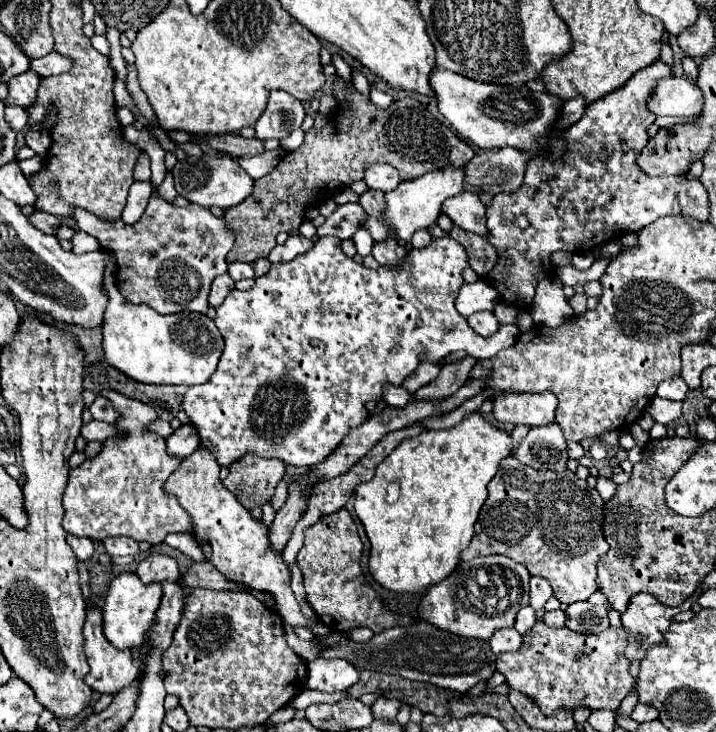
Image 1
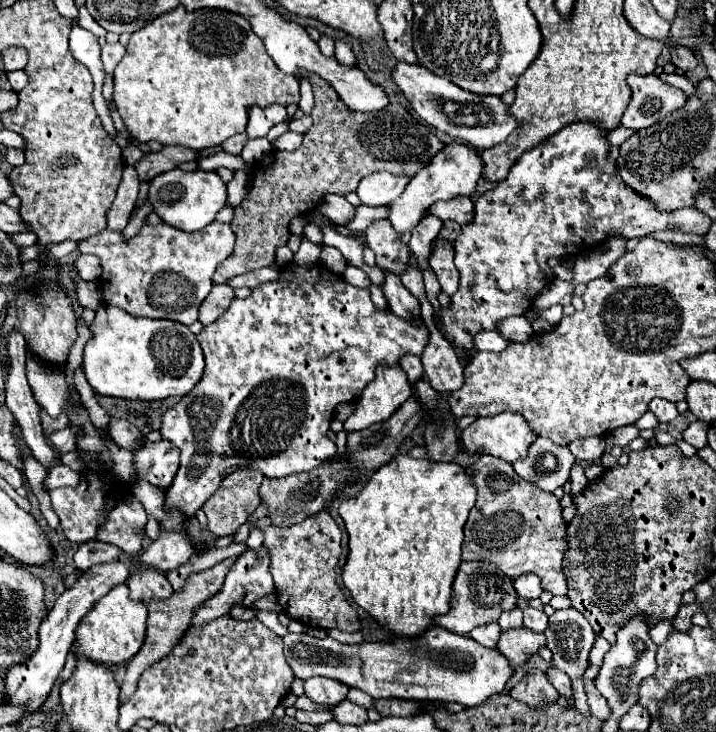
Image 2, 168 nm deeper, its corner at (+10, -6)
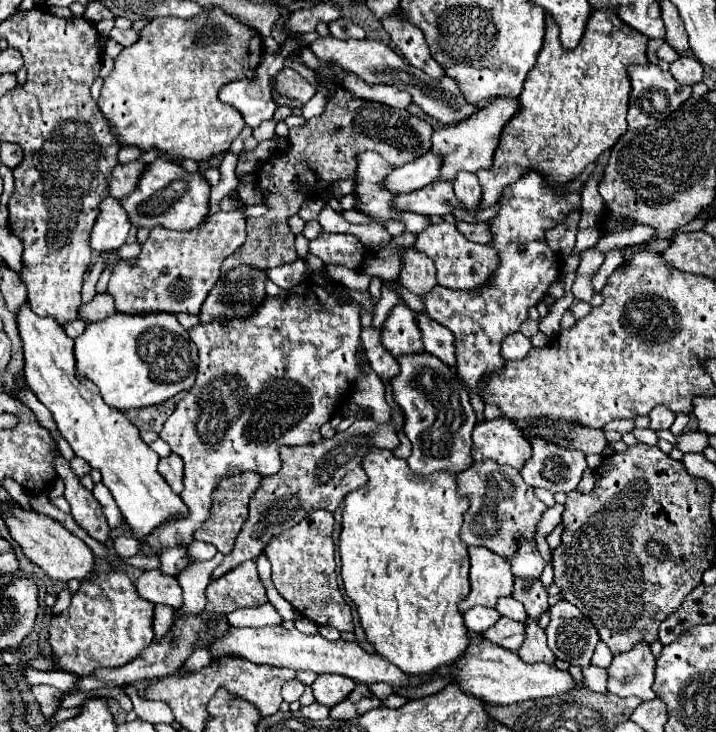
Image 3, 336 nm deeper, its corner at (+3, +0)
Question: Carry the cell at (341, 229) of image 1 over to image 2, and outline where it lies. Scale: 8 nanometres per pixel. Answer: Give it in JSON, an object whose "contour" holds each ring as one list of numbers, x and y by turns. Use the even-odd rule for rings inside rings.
{"contour":[[361,205,357,207,353,219,345,225,349,231,353,233,363,233,365,227,377,219,385,219,387,217,387,207,367,207,367,205]]}

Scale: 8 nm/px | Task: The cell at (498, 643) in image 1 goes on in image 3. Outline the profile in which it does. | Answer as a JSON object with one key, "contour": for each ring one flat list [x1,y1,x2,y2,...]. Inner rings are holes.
{"contour":[[472,607,464,613,464,619,466,619,466,627,472,631,472,633,482,633,484,629,492,627,496,621,498,621,498,613,496,609,490,609,490,607]]}

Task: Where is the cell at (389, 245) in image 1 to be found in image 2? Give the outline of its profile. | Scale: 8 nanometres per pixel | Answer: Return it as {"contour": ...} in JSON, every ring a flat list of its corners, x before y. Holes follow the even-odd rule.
{"contour":[[383,271,383,275,385,275,385,281,381,283,381,289,389,309,395,315,417,315,419,301,403,287,401,279,391,271]]}

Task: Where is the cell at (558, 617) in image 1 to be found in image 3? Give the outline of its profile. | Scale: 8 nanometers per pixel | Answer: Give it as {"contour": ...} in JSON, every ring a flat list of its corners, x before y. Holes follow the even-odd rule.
{"contour":[[514,579,514,591,512,597,520,601,530,617,540,617,544,611,548,611,548,593,540,579]]}

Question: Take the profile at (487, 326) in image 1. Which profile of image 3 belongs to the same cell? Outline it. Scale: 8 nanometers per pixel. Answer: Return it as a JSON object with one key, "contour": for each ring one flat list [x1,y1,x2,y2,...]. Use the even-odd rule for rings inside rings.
{"contour":[[514,333,512,337,506,337,504,339,504,345,502,345,502,357,506,361,520,361,528,355,528,351,532,349,530,345,530,339,524,337,522,333]]}

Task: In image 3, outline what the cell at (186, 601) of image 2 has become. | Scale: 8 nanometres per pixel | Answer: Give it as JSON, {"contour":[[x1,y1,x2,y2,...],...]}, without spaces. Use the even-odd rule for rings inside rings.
{"contour":[[362,419,352,423,346,431,336,433,332,439,322,439,316,445,280,447,280,471,276,475,262,477,260,487,252,493,248,501,248,517,236,537,236,545,232,553,228,553,222,559,222,563,214,569,212,577,218,579,220,575,232,571,240,563,256,559,272,537,298,525,304,517,308,517,308,513,316,509,336,511,336,507,344,501,344,497,350,491,364,485,366,475,362,471,360,461,370,451,370,447,392,451,398,445,400,441,396,437,392,421,378,425,374,419]]}

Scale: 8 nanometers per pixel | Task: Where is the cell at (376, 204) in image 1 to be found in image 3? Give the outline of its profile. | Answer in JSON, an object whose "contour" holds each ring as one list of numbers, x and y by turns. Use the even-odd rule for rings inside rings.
{"contour":[[408,249,402,257,404,257,404,265,398,277,400,283,418,297,428,295,438,285,432,259,424,257,424,253,414,253,414,249]]}

